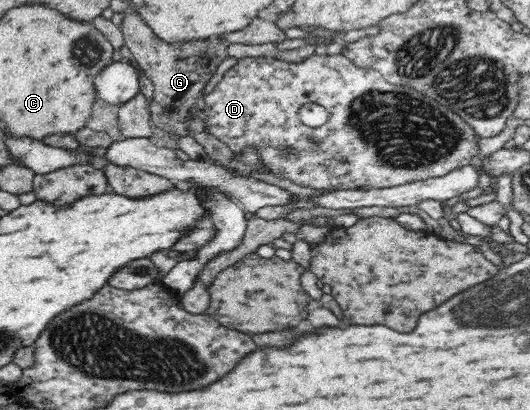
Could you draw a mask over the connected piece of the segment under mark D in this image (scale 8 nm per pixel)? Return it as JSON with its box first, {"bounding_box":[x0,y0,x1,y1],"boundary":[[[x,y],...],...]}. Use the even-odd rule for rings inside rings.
{"bounding_box":[202,54,480,192],"boundary":[[[341,54],[334,55],[310,55],[301,63],[287,63],[271,56],[251,57],[238,60],[238,63],[228,69],[214,90],[204,97],[202,115],[203,130],[207,135],[215,137],[217,141],[225,143],[234,155],[245,155],[247,149],[252,149],[258,155],[258,164],[277,179],[289,179],[291,183],[299,187],[310,187],[311,189],[322,190],[325,192],[342,189],[359,188],[386,188],[395,187],[401,184],[423,181],[427,178],[443,177],[454,169],[463,167],[470,162],[470,159],[480,151],[475,146],[476,135],[472,129],[450,109],[441,105],[437,100],[431,99],[428,95],[418,92],[409,86],[398,86],[389,83],[383,75],[373,68],[359,67],[348,57]],[[307,103],[316,103],[327,111],[327,121],[319,127],[309,127],[299,118],[299,109]]]}

